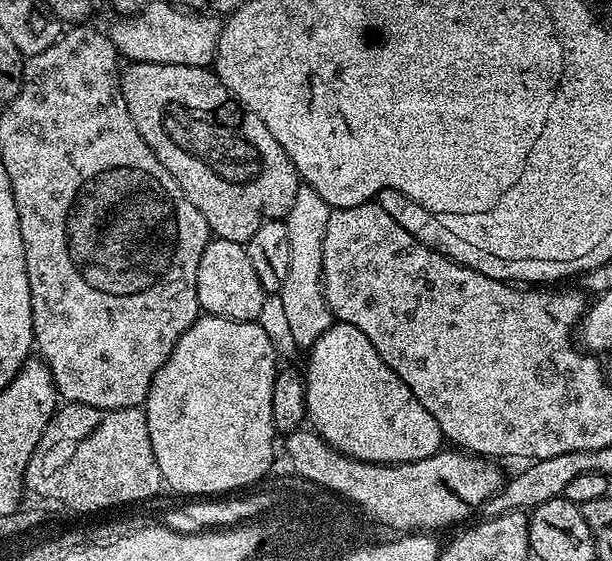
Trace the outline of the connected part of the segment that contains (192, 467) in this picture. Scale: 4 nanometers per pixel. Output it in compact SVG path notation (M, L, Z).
M202 315L192 323L192 327L188 327L188 331L184 331L180 335L172 355L164 363L164 367L160 367L160 371L156 371L144 406L144 412L148 419L148 439L152 439L152 455L156 455L160 475L169 488L171 485L176 492L187 493L185 495L187 498L202 499L207 495L230 495L235 491L257 486L263 480L261 477L269 471L270 464L274 461L276 430L272 419L272 383L279 368L280 360L272 349L271 340L268 339L267 332L258 325L257 321L233 321L223 317Z

